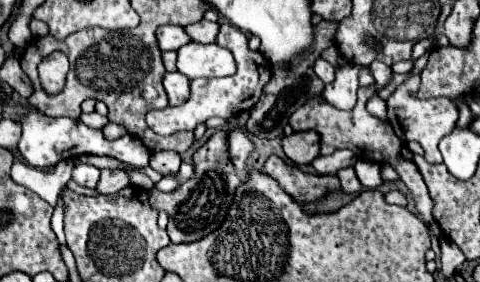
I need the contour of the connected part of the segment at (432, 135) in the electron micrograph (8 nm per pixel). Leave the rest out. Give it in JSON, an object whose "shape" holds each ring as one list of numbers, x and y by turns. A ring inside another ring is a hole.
{"shape":[[409,73,409,79,399,85,393,95,387,99,387,119,393,125,395,133,403,143,417,141,425,149,425,159,429,163,441,163,443,157,439,153,439,141,449,135,455,129,459,109,453,99,447,97,435,97,435,99,425,99,425,101,409,101,409,93,413,93,419,87,419,73]]}

